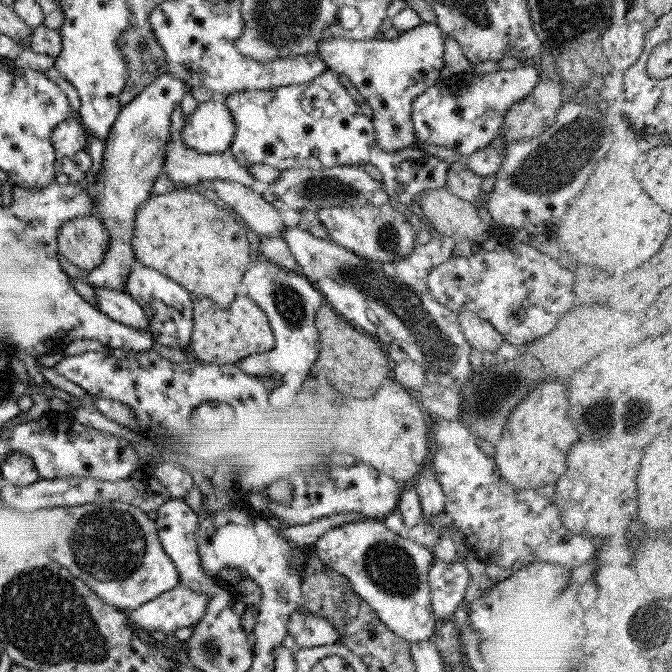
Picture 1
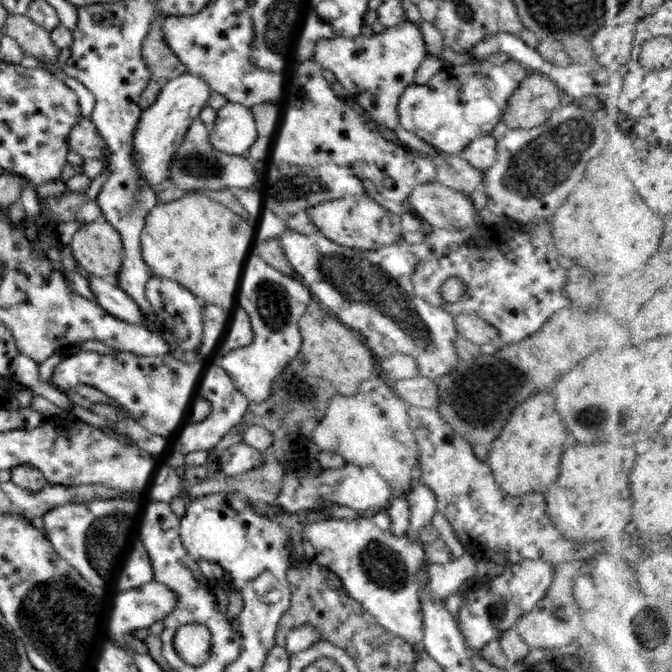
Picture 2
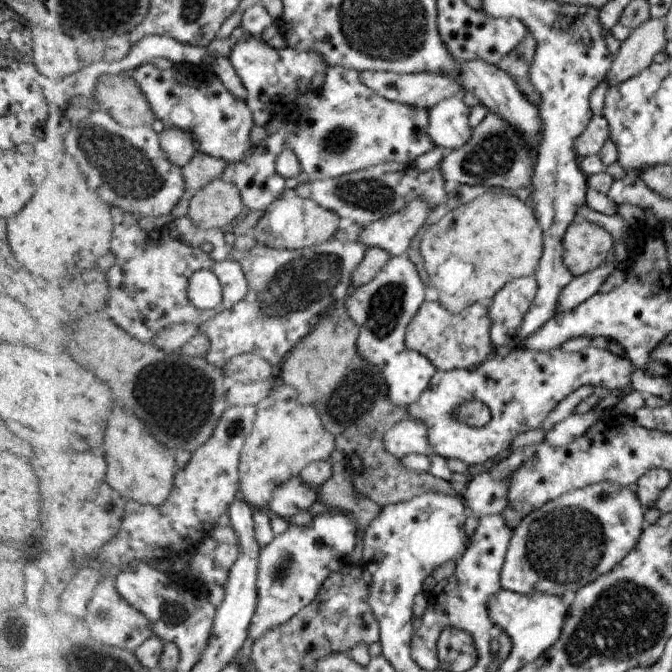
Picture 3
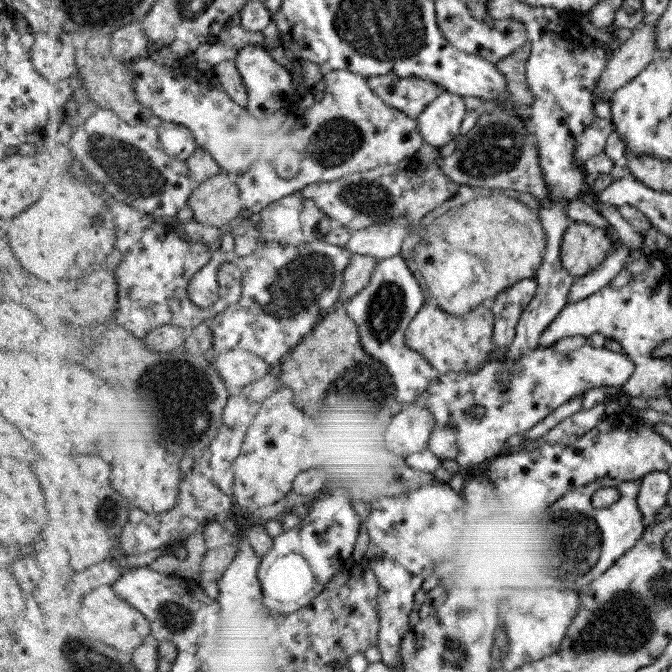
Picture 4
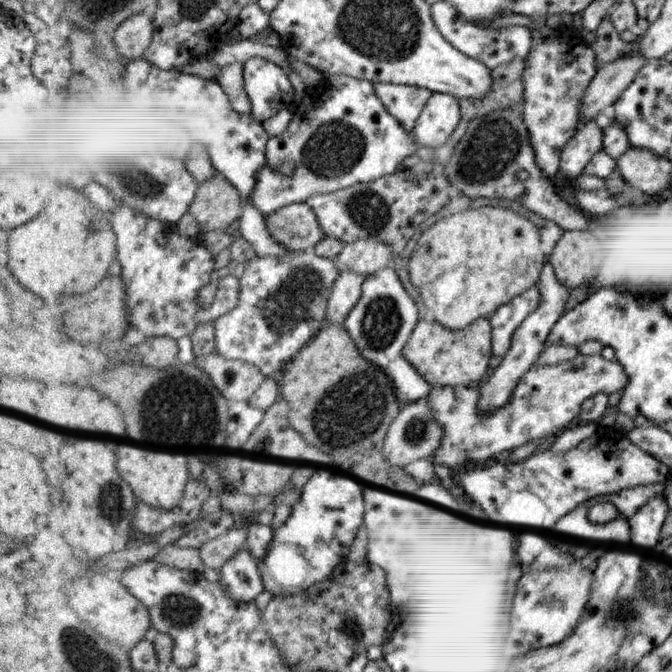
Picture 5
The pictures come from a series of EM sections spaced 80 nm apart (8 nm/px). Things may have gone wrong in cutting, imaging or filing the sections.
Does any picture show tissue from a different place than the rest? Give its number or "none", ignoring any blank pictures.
none

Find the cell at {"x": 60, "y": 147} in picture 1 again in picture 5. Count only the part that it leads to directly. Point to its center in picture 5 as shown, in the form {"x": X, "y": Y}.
{"x": 589, "y": 143}

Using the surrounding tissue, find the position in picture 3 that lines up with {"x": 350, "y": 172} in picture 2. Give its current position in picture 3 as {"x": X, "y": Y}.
{"x": 306, "y": 176}

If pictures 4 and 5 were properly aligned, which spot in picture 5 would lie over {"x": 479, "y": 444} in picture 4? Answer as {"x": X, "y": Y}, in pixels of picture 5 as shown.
{"x": 476, "y": 456}

